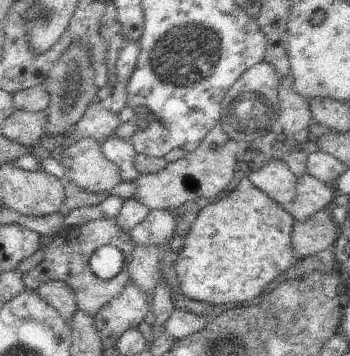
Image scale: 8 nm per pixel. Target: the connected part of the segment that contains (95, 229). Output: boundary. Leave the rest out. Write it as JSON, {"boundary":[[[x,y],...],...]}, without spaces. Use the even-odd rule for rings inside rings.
{"boundary":[[[115,218],[108,220],[93,220],[88,224],[76,228],[67,228],[45,247],[45,258],[28,273],[23,274],[22,280],[27,288],[36,290],[44,283],[61,280],[75,292],[76,309],[89,313],[95,317],[99,310],[109,303],[116,295],[121,295],[124,287],[130,282],[128,267],[132,261],[132,251],[135,243],[132,241],[130,232],[123,231],[117,225]],[[103,246],[115,246],[123,254],[123,267],[121,271],[111,279],[104,280],[97,277],[90,270],[90,259],[93,253]]]}

